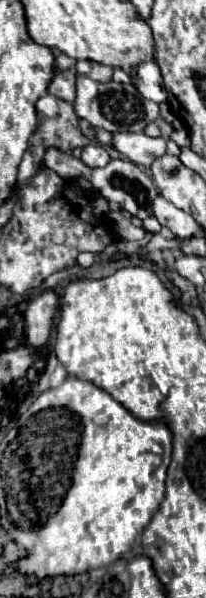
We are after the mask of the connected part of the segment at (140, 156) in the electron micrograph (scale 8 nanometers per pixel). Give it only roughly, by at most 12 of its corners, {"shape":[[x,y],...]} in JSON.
{"shape":[[113,133],[111,145],[129,161],[149,167],[165,153],[163,137]]}

